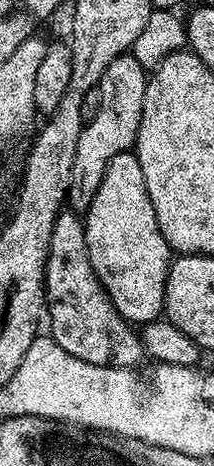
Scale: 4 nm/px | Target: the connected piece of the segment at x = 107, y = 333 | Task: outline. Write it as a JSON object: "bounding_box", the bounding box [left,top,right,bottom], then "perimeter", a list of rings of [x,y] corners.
{"bounding_box":[45,211,146,367],"perimeter":[[[69,211],[60,213],[51,231],[45,264],[45,304],[48,332],[53,341],[75,355],[75,359],[96,361],[98,365],[137,367],[141,357],[146,356],[138,330],[119,315],[91,267],[84,220]]]}

